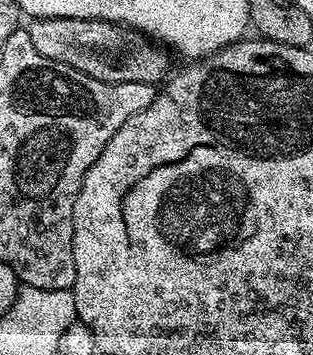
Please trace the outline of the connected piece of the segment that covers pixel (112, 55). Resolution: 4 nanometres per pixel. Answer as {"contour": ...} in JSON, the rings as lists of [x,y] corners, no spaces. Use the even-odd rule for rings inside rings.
{"contour":[[[37,17],[27,22],[26,28],[30,43],[34,43],[34,48],[46,55],[46,59],[66,63],[99,81],[160,83],[169,76],[169,50],[127,25],[69,17]]]}

